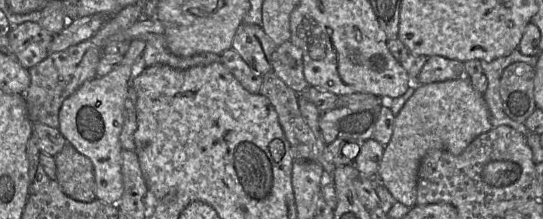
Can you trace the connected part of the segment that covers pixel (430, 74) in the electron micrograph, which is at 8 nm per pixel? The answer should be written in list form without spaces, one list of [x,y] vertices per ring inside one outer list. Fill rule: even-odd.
[[[433,55],[428,57],[416,78],[416,82],[430,84],[446,80],[469,80],[469,77],[464,62]]]

